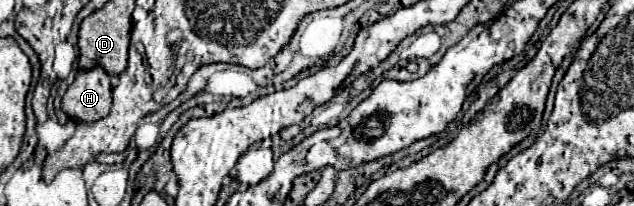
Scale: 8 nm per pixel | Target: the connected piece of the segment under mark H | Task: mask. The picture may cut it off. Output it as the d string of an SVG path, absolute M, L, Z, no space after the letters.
M100 66L92 70L80 70L62 98L62 110L74 122L96 122L106 118L110 104L110 76Z

